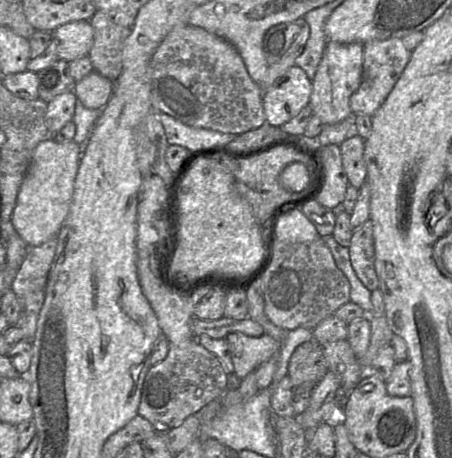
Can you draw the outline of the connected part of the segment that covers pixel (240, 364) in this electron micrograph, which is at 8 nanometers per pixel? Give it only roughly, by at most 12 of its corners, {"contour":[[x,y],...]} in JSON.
{"contour":[[264,333],[225,337],[234,374],[244,378],[279,355],[281,342]]}

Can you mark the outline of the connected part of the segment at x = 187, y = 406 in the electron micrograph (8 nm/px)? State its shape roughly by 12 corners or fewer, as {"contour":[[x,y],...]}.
{"contour":[[196,338],[170,344],[146,374],[138,415],[156,432],[228,390]]}

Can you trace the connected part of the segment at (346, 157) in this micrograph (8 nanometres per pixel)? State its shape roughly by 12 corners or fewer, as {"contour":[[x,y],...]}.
{"contour":[[356,134],[340,145],[342,165],[356,189],[367,181],[365,140]]}

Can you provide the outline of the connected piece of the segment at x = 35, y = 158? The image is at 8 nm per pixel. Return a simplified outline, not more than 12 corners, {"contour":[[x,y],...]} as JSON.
{"contour":[[80,145],[35,148],[11,217],[28,246],[56,239]]}

